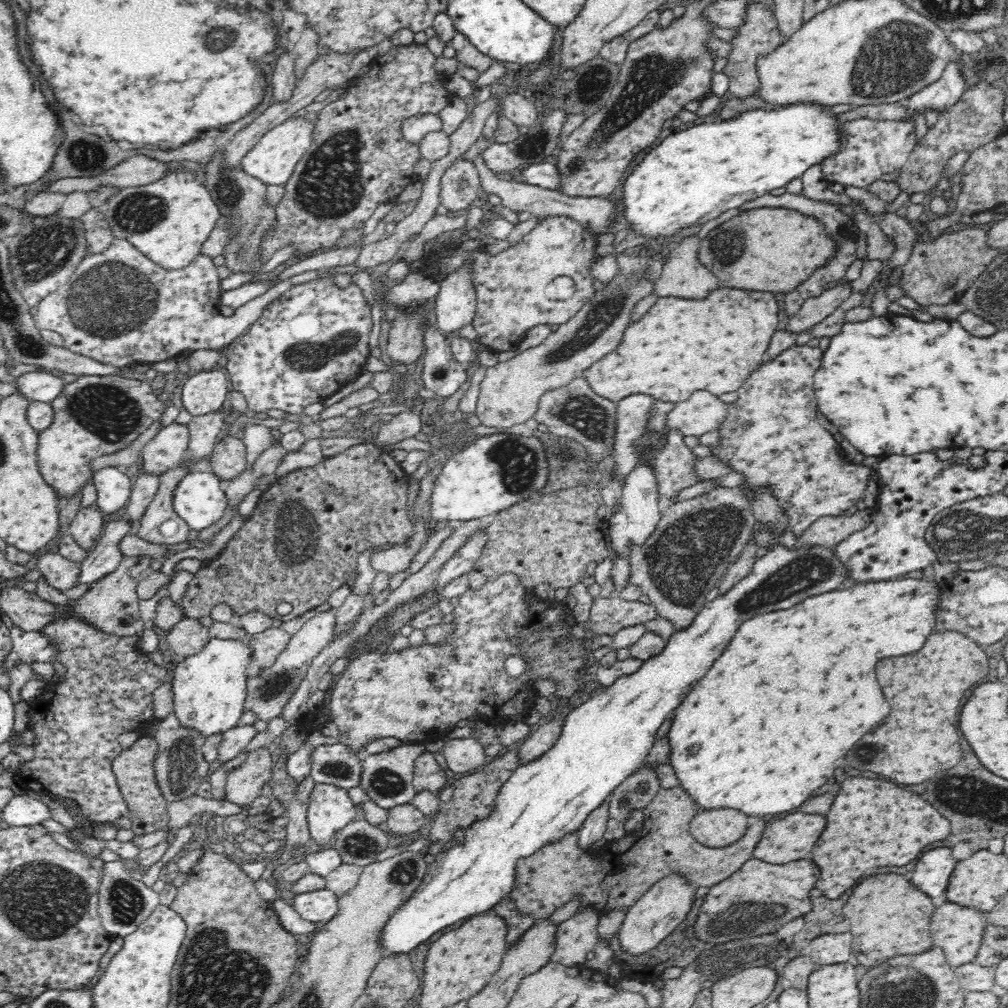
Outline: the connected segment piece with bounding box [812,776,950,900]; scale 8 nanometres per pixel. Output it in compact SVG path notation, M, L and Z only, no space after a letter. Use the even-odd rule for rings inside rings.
M858 776L844 780L826 820L826 830L812 850L812 860L822 870L816 888L832 900L858 884L858 880L866 876L866 870L878 866L904 866L916 860L922 848L950 834L950 822L922 800L922 796L886 780Z

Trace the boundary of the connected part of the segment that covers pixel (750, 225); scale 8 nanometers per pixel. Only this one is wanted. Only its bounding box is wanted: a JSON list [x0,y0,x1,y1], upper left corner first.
[698,208,837,292]

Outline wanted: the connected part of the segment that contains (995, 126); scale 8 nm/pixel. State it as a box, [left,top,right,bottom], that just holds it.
[894,82,1006,193]

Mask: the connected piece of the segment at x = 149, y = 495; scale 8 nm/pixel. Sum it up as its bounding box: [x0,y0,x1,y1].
[125,473,160,530]

